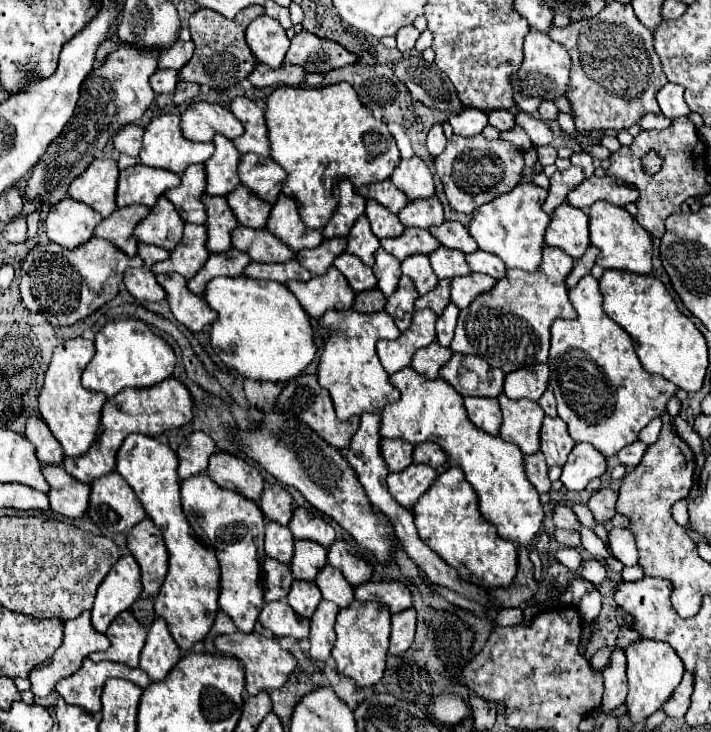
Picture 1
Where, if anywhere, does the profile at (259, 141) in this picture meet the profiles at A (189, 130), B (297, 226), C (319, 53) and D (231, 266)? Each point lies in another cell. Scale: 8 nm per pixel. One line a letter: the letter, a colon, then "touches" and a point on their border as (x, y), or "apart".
A: touches (238, 121)
B: apart
C: apart
D: apart

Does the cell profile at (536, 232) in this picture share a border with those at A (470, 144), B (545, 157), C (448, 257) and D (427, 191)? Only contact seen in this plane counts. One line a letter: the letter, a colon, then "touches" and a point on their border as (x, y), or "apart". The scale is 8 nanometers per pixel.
A: touches (497, 197)
B: apart
C: apart
D: apart

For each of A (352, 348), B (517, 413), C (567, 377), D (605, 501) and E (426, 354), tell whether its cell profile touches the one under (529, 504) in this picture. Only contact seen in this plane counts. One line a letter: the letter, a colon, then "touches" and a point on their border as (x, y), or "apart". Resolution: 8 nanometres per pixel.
A: touches (393, 388)
B: touches (512, 443)
C: apart
D: apart
E: touches (422, 374)

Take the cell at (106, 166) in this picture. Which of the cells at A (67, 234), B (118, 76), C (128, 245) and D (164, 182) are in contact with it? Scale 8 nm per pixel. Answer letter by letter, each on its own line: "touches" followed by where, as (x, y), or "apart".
A: touches (86, 205)
B: touches (80, 174)
C: touches (111, 213)
D: touches (117, 189)

